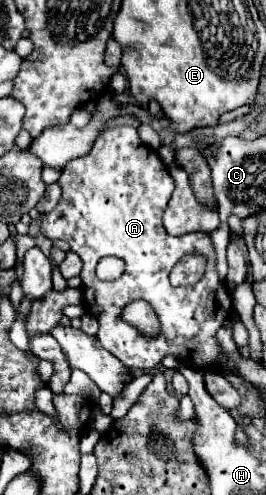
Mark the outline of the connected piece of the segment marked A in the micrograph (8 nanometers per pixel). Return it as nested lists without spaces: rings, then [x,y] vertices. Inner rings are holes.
[[[129,125],[105,127],[99,133],[99,137],[95,139],[95,143],[87,155],[71,159],[63,167],[57,183],[63,189],[63,197],[51,213],[41,217],[39,231],[47,239],[67,241],[71,245],[71,251],[75,251],[81,257],[81,261],[83,261],[81,279],[83,279],[83,299],[85,299],[83,305],[85,305],[87,313],[91,313],[99,321],[97,339],[101,341],[101,345],[107,351],[111,351],[127,369],[151,369],[157,363],[161,363],[163,355],[175,353],[181,361],[185,361],[193,367],[199,367],[199,369],[211,369],[213,367],[213,369],[225,371],[227,367],[221,363],[221,347],[215,339],[215,333],[219,331],[221,321],[231,315],[231,313],[227,313],[231,303],[229,303],[227,289],[219,281],[217,271],[215,271],[215,253],[213,253],[211,239],[207,233],[201,233],[201,231],[185,233],[179,237],[173,237],[165,231],[161,219],[163,219],[163,213],[165,213],[167,203],[169,203],[171,193],[173,193],[173,179],[167,171],[167,165],[159,159],[159,155],[151,147],[143,149],[143,143],[139,139],[137,129],[129,127]],[[187,253],[197,253],[197,255],[203,255],[205,259],[209,259],[205,273],[195,285],[173,287],[169,283],[169,273],[175,267],[175,263],[181,261]],[[107,255],[121,257],[127,263],[125,275],[121,275],[117,281],[111,281],[111,283],[103,283],[95,277],[97,261],[101,257],[107,257]],[[221,285],[223,285],[223,301],[221,301],[221,313],[217,313],[217,309],[219,309],[217,289]],[[135,299],[145,299],[155,309],[155,313],[161,321],[161,333],[157,337],[147,339],[135,327],[131,327],[119,319],[121,309]]]

